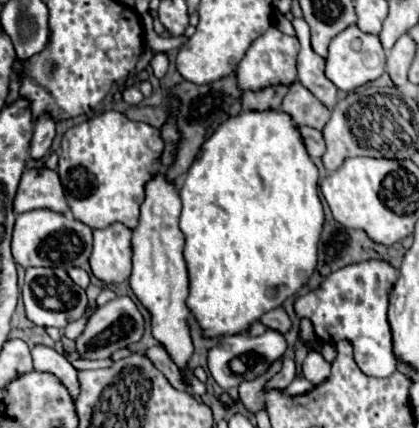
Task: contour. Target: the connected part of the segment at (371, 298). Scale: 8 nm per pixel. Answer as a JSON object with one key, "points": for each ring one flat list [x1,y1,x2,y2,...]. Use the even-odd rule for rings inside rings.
{"points":[[369,259,365,263,341,267,325,277,317,289,297,297,293,305,295,315,313,323,315,335,321,343,349,341,355,361,365,375,389,377,397,365,397,359,391,351,391,329,387,323,387,297,395,281,397,269,389,267,389,263,381,263,381,259]]}

